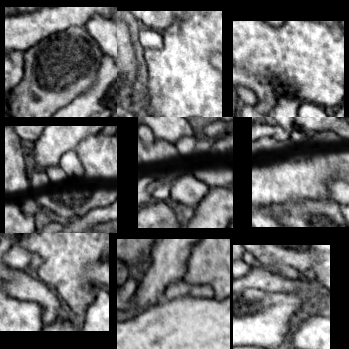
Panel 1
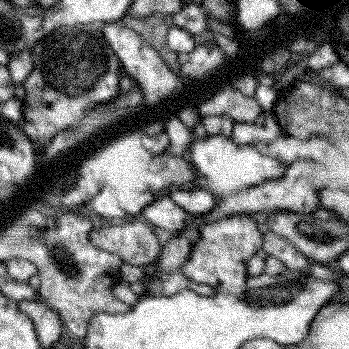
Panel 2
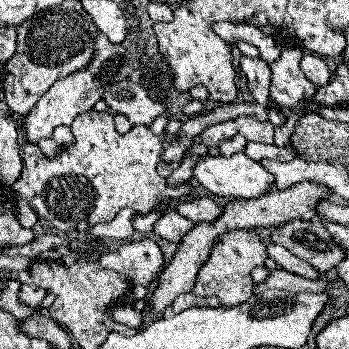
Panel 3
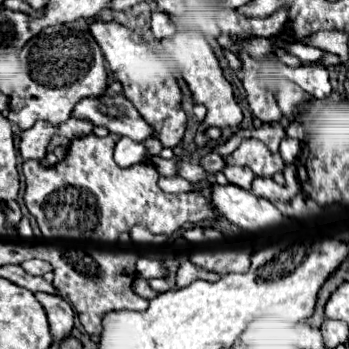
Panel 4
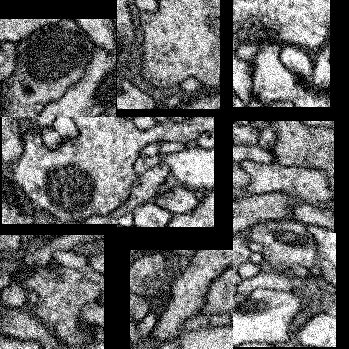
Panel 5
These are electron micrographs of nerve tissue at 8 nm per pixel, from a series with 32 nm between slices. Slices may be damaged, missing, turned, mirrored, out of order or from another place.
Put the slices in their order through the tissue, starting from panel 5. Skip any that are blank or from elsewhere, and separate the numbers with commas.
5, 1, 3, 2, 4

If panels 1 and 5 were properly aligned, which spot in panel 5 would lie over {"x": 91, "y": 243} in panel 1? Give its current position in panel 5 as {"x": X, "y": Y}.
{"x": 90, "y": 286}

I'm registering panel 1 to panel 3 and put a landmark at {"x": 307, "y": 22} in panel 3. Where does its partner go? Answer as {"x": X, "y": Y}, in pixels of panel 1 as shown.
{"x": 305, "y": 71}

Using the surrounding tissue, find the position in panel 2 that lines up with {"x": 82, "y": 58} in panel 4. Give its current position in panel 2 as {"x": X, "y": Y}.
{"x": 97, "y": 64}

